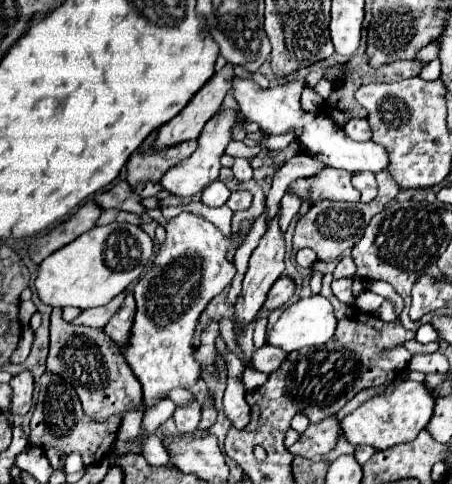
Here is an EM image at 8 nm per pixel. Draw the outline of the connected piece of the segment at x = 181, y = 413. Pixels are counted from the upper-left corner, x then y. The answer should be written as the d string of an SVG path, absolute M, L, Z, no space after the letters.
M192 403L188 407L176 409L174 421L176 421L176 429L180 435L192 435L200 425L200 405Z

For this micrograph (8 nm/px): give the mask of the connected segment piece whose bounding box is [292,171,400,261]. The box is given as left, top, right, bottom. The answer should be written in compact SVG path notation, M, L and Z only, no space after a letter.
M388 171L380 173L380 185L378 185L378 195L370 201L370 203L334 203L334 201L318 201L316 205L312 205L308 209L308 213L304 217L298 219L296 231L294 231L294 249L302 249L302 247L310 247L316 251L320 261L336 261L344 251L352 249L352 245L356 241L360 241L360 237L364 235L364 229L368 227L368 221L380 213L388 201L392 201L398 195L400 187L392 181L392 177L388 175Z

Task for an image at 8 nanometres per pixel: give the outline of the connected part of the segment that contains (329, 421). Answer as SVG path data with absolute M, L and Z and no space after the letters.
M336 415L326 417L324 421L308 425L308 429L300 435L298 443L288 447L292 455L300 455L306 459L318 459L336 447L340 437L340 421Z

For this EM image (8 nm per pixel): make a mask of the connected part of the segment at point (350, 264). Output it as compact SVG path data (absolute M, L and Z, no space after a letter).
M342 255L340 261L336 263L336 269L334 269L334 279L340 279L340 277L354 277L356 273L356 263L350 259L350 255Z

